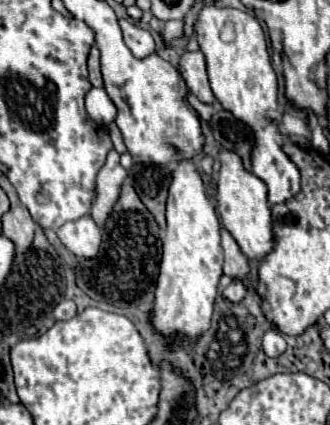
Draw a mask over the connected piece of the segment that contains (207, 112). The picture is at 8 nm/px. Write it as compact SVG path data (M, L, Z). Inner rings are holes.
M189 95L187 99L189 99L189 103L191 103L193 107L195 107L195 111L199 113L199 117L201 117L201 119L205 119L207 123L211 123L211 117L213 117L213 111L215 111L215 109L213 109L211 105L205 105L205 103L199 103L199 101L195 99L195 95Z

